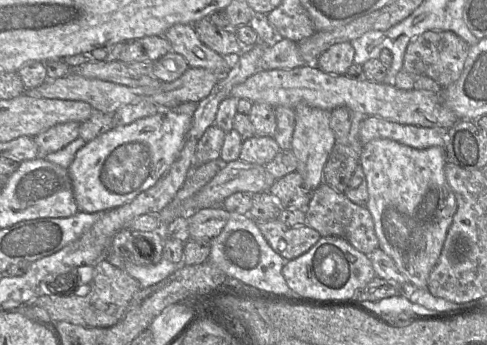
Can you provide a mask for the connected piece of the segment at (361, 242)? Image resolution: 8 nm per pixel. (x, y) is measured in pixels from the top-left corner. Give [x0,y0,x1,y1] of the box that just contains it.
[304,182,379,255]

